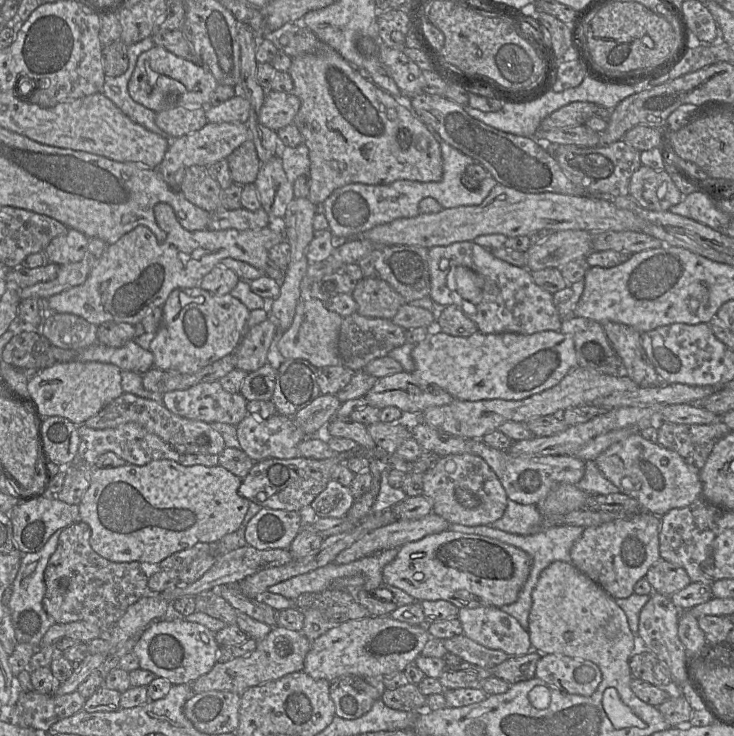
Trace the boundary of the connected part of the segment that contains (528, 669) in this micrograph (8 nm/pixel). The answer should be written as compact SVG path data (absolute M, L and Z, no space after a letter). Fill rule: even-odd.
M529 652L522 656L510 656L504 662L488 671L493 676L512 685L535 677L537 662L541 656L537 652Z

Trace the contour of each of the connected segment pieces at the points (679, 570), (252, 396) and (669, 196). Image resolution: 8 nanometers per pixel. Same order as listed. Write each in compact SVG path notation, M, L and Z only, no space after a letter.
M662 558L648 569L645 577L653 592L665 596L672 596L692 582L684 568Z
M267 363L258 370L246 375L240 394L247 401L272 401L276 377L277 369Z
M641 165L631 176L629 195L640 206L653 211L668 211L683 195L666 170L658 171Z

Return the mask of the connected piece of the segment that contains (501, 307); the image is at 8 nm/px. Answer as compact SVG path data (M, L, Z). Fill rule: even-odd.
M457 242L448 246L435 246L428 249L428 267L430 275L429 297L435 304L455 305L477 325L484 334L506 332L534 334L542 331L559 331L561 319L550 293L536 285L531 272L502 261L493 256L490 250L474 243ZM441 259L447 259L449 267L440 270ZM466 266L483 280L482 300L479 304L464 300L456 291L453 268Z

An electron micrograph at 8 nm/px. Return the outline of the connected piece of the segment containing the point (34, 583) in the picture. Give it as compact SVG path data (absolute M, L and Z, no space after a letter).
M58 529L39 551L22 555L19 570L11 585L12 595L8 604L16 640L19 643L28 643L33 647L38 648L43 636L54 624L52 619L46 613L42 603L46 590L44 571L50 557L57 548L61 533L62 529Z

